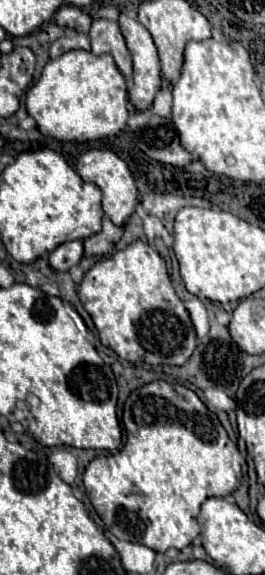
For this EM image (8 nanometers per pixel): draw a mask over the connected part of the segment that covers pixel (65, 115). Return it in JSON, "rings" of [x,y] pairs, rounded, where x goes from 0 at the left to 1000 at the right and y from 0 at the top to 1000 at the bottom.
{"rings":[[[249,89],[174,110],[151,137],[98,162],[98,190],[174,238],[325,249],[445,235],[483,210],[483,155],[415,96]]]}

